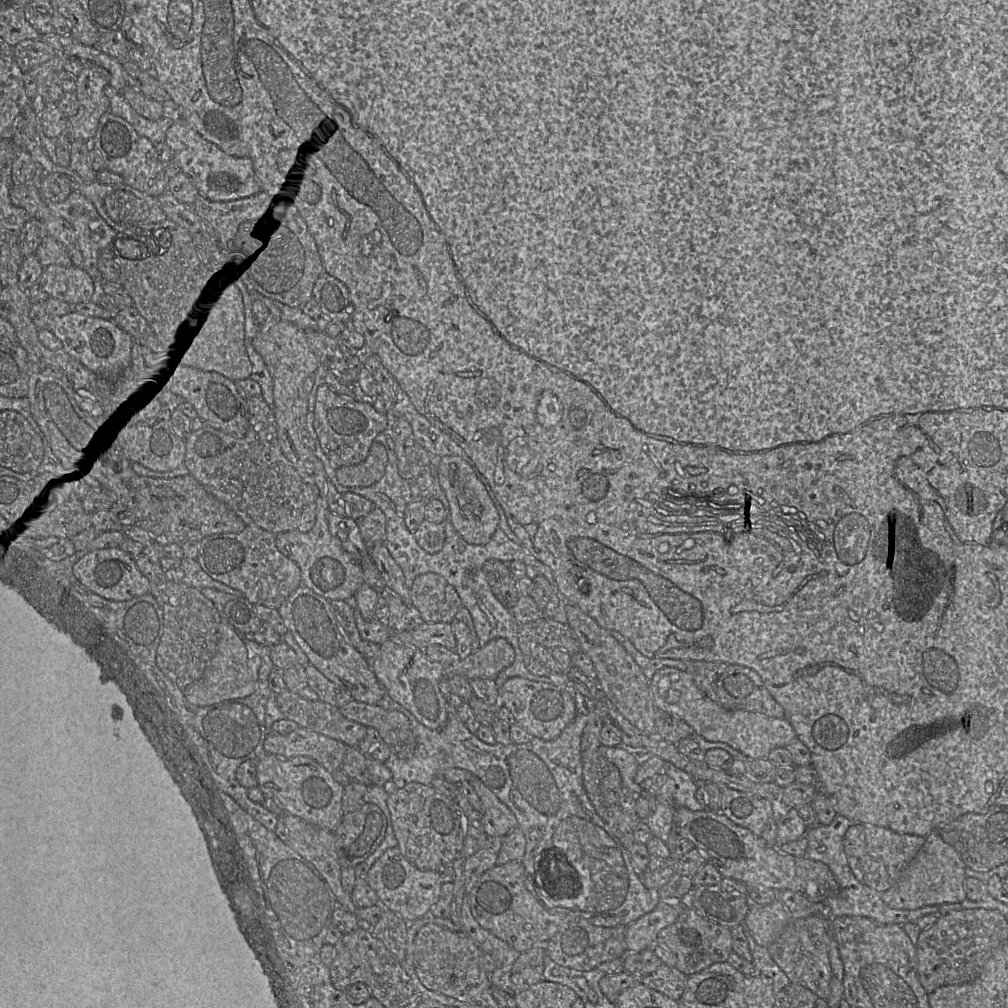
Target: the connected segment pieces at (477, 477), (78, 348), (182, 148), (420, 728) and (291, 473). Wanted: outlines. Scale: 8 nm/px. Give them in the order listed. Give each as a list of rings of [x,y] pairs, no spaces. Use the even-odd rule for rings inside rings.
[[[455,455],[442,457],[438,463],[437,472],[439,483],[448,501],[449,520],[454,529],[469,544],[488,543],[499,527],[500,504],[487,480],[470,460]]]
[[[71,312],[51,316],[46,329],[62,342],[63,350],[102,377],[117,377],[131,364],[134,340],[113,320]]]
[[[182,117],[167,130],[165,143],[173,151],[173,159],[190,177],[200,195],[212,201],[231,201],[261,192],[250,158],[228,155],[203,138]]]
[[[387,694],[377,705],[403,713],[410,722],[414,740],[411,757],[402,759],[393,750],[384,762],[392,774],[391,784],[386,788],[400,789],[412,782],[431,785],[435,777],[452,768],[471,772],[515,815],[517,826],[526,839],[522,859],[525,886],[550,913],[577,915],[600,927],[627,927],[656,908],[660,899],[645,887],[641,876],[632,867],[629,851],[597,814],[583,786],[580,745],[589,720],[585,701],[573,721],[556,739],[545,741],[534,737],[527,743],[508,745],[489,745],[481,741],[459,719],[456,708],[449,704],[448,723],[441,730],[426,727]],[[556,853],[563,859],[569,873],[568,890],[573,888],[575,880],[573,903],[555,901],[545,905],[538,882],[542,877],[546,884],[550,884],[545,867]]]
[[[261,395],[246,399],[248,429],[243,437],[235,437],[204,425],[192,431],[185,441],[183,465],[210,494],[236,513],[246,525],[262,528],[274,535],[297,530],[306,504],[302,493],[302,478],[285,457],[280,447],[274,411]]]

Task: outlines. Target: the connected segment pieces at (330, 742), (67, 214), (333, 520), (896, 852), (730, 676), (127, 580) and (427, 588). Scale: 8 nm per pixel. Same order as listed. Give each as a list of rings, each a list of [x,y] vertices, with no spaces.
[[[303,727],[289,734],[269,732],[264,741],[266,754],[280,758],[310,757],[330,773],[341,769],[347,747],[341,741]]]
[[[73,190],[64,202],[55,203],[46,201],[46,204],[51,214],[62,217],[73,226],[77,235],[77,247],[83,255],[81,267],[91,276],[93,283],[96,282],[96,280],[102,279],[103,287],[103,282],[105,279],[98,270],[98,259],[102,251],[111,251],[111,247],[114,246],[114,241],[118,235],[118,232],[110,227],[99,215],[94,204],[77,191]]]
[[[329,510],[328,526],[331,534],[341,541],[343,548],[353,558],[360,561],[368,556],[368,548],[362,539],[358,521],[339,516]]]
[[[854,823],[845,833],[843,846],[855,878],[882,893],[898,882],[908,864],[924,845],[925,840],[923,836],[901,834],[873,824]]]
[[[686,660],[686,672],[710,699],[725,709],[758,712],[779,719],[785,717],[783,707],[770,694],[761,676],[749,667],[727,662]]]
[[[119,547],[98,549],[87,553],[74,565],[73,571],[85,587],[108,600],[126,601],[150,592],[150,582],[137,567],[136,560]]]
[[[436,573],[415,578],[410,587],[410,601],[427,623],[451,623],[463,606],[455,588]]]

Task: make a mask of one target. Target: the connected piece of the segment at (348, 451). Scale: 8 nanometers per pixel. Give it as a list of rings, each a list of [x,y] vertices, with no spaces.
[[[326,384],[317,388],[313,426],[322,451],[333,468],[354,465],[368,455],[375,437],[389,426],[386,414],[378,412],[368,399],[339,395]]]

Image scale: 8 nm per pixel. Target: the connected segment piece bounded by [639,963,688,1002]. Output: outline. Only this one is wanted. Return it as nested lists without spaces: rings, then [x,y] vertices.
[[[663,963],[656,972],[649,975],[640,975],[640,983],[644,984],[665,996],[679,1002],[687,985],[688,976],[676,967]]]

